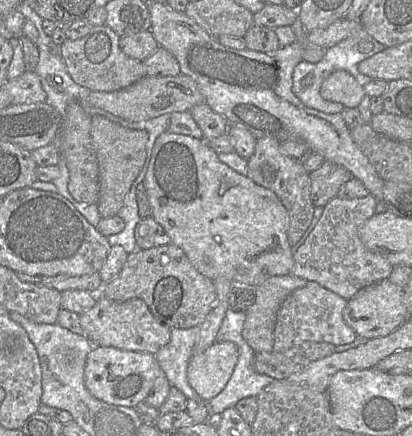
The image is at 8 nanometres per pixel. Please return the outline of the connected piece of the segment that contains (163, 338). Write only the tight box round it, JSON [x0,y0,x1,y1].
[79,294,171,355]

